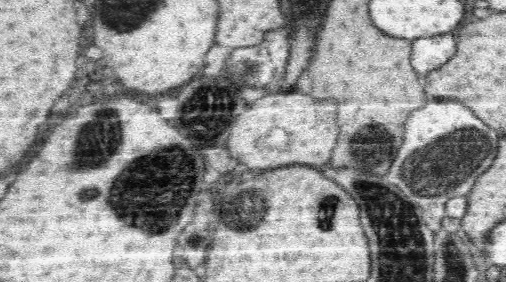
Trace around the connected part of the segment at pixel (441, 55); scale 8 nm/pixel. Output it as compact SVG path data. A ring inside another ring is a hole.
M448 33L412 40L414 49L410 54L410 63L414 71L423 79L430 71L448 63L456 53L456 39L456 33Z

